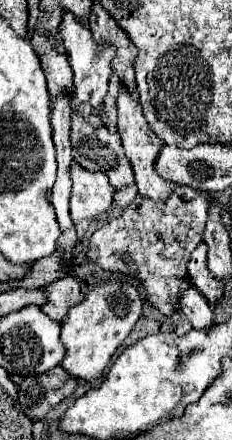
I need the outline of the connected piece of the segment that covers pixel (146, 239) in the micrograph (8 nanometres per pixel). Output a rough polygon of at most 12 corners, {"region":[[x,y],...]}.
{"region":[[137,195],[91,235],[87,259],[139,277],[171,315],[191,285],[211,195]]}

